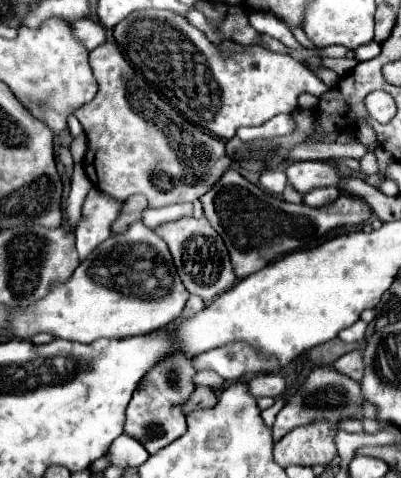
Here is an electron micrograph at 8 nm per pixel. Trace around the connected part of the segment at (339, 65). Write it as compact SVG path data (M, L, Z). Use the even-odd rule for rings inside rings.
M320 57L324 67L332 69L339 77L351 72L358 64L355 58L328 58Z

